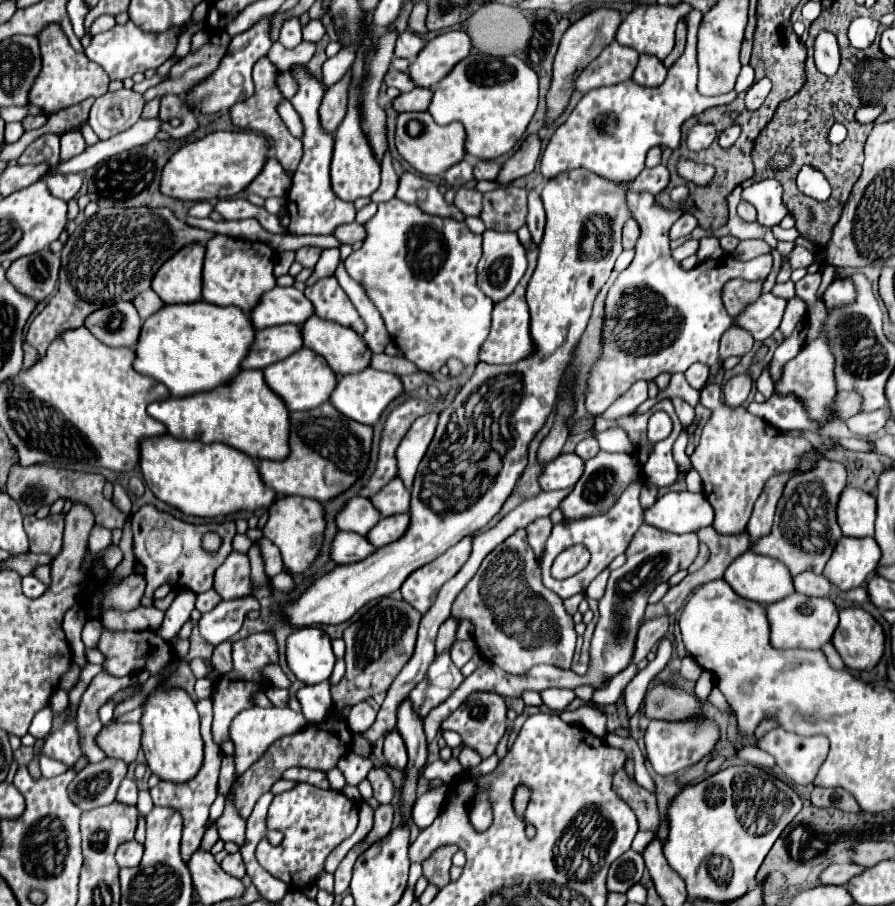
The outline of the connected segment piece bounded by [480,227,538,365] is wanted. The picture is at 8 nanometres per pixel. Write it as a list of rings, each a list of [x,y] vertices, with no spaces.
[[[522,227],[518,231],[518,237],[522,241],[522,245],[526,247],[526,257],[528,257],[528,267],[520,285],[514,289],[514,293],[510,297],[506,297],[504,301],[496,303],[494,305],[494,311],[492,311],[492,327],[490,327],[490,335],[488,339],[484,341],[482,349],[480,349],[480,361],[484,363],[504,363],[504,365],[510,365],[510,363],[518,363],[522,359],[528,359],[536,347],[534,347],[534,341],[530,337],[530,313],[528,313],[528,303],[526,303],[526,287],[528,287],[528,281],[530,281],[532,274],[534,273],[534,267],[536,267],[536,255],[538,255],[538,245],[530,239],[530,233],[526,227]]]

